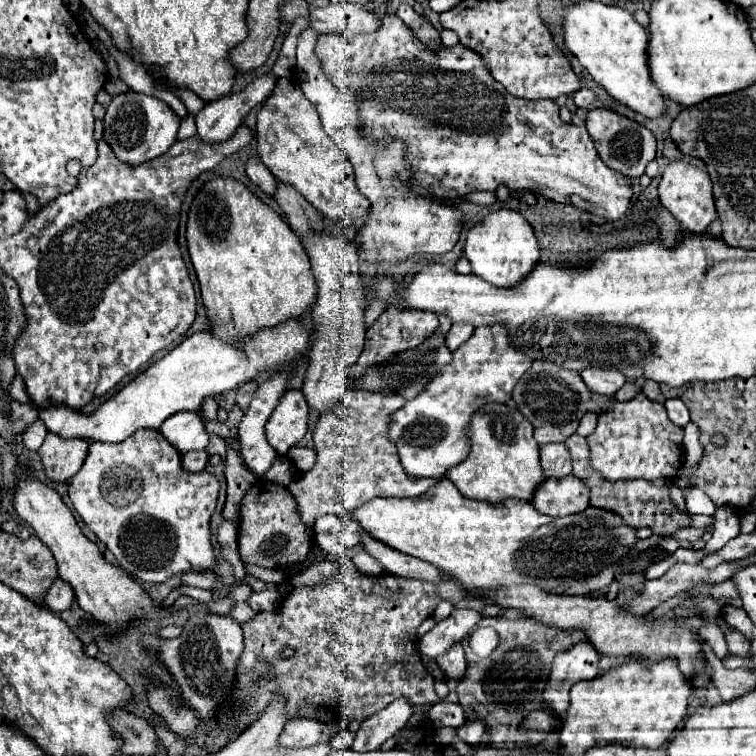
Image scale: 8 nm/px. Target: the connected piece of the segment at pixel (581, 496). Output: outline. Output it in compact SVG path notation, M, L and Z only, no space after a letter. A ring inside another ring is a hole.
M575 475L563 479L547 479L543 487L535 491L533 507L549 517L565 517L589 507L589 487Z

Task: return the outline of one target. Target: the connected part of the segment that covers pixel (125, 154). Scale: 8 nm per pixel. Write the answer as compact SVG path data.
M127 91L113 97L111 105L107 107L107 115L103 119L103 139L121 163L141 165L163 155L177 141L179 123L179 117L163 101L135 91Z

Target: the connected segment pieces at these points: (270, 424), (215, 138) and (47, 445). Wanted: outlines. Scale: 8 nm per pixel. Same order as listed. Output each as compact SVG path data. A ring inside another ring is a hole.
M289 389L265 425L265 437L277 455L285 455L307 433L307 401L301 391Z
M267 73L257 77L251 85L247 85L241 93L233 93L229 97L207 103L197 121L197 137L211 145L227 141L233 131L241 125L243 115L247 115L255 105L259 105L275 87L275 75Z
M47 433L39 449L45 475L55 483L67 483L81 469L87 449L89 441L85 439L63 439L55 433Z

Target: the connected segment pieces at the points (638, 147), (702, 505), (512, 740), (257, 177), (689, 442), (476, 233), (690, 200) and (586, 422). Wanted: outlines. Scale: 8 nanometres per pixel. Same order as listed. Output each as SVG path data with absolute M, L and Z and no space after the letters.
M593 109L587 115L587 131L595 141L597 153L603 159L605 165L609 165L611 169L623 173L629 179L641 177L645 173L645 167L649 161L655 159L655 137L649 129L645 129L643 125L617 115L615 111L609 109Z
M689 487L687 489L687 497L685 497L685 505L687 505L687 511L689 513L699 513L699 515L711 515L711 509L713 509L713 505L711 505L711 501L707 501L707 497L705 497L705 493L703 491L699 491L699 489L695 489L695 487Z
M485 617L493 619L493 629L499 633L499 647L491 655L491 659L483 661L483 665L477 665L469 661L467 673L463 681L457 685L457 695L459 695L459 705L465 711L467 721L477 721L481 719L491 731L489 745L497 749L513 749L519 745L521 735L521 723L531 711L547 711L553 717L559 717L551 709L545 707L543 701L543 689L545 683L549 681L551 675L551 663L557 653L569 651L571 645L583 641L583 633L579 631L561 631L549 625L543 625L535 619L519 619L519 621L509 621L503 617Z
M251 157L251 159L247 161L245 169L247 169L249 179L251 179L263 193L267 193L269 197L275 195L275 191L277 191L277 181L275 181L275 177L271 175L271 171L261 163L259 157Z
M689 421L685 427L685 451L687 451L687 461L685 461L685 469L695 469L695 465L699 463L701 457L701 445L699 445L699 429L693 421Z
M513 209L495 211L473 229L469 229L465 239L465 257L471 263L473 273L495 287L515 287L533 271L537 263L541 263L533 227L523 219L519 211Z
M673 161L663 171L661 183L659 183L659 201L671 211L671 215L689 231L695 235L707 233L709 225L717 217L715 203L711 195L711 179L707 177L707 171L701 171L685 161Z
M585 413L585 417L579 423L577 433L583 435L583 437L587 437L587 435L591 435L595 431L595 427L597 427L597 415L595 413Z

